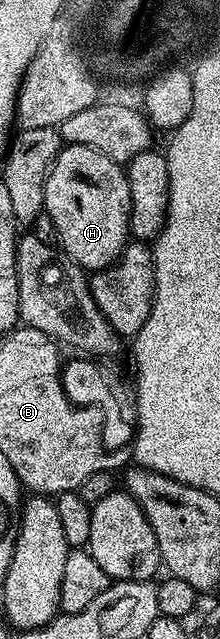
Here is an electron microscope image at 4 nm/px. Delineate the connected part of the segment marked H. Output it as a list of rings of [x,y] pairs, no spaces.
[[[69,144],[61,147],[60,153],[48,167],[48,177],[44,183],[44,211],[50,214],[50,222],[54,222],[59,247],[64,247],[64,252],[68,255],[65,257],[71,263],[89,273],[109,268],[119,258],[124,245],[130,240],[128,231],[130,186],[127,171],[110,158],[106,158],[106,154],[90,146]]]

